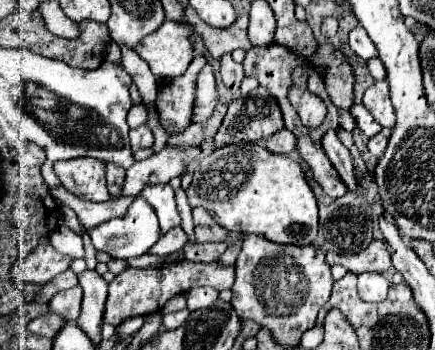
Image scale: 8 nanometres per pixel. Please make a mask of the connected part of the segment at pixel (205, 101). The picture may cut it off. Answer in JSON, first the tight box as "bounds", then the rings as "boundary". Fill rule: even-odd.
{"bounds":[192,63,218,123],"boundary":[[[208,63],[198,73],[194,107],[192,107],[192,123],[204,123],[214,113],[216,105],[218,105],[218,89],[214,79],[214,69]]]}

